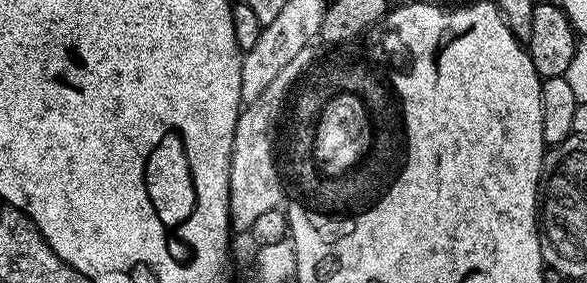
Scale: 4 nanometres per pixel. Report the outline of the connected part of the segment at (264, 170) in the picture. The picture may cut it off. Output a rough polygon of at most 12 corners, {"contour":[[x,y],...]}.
{"contour":[[279,92],[239,112],[230,223],[249,231],[283,204],[272,167]]}

